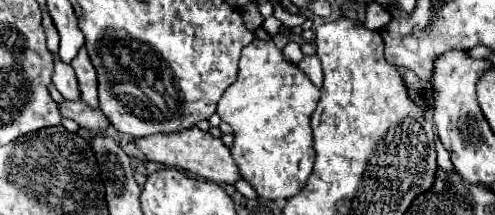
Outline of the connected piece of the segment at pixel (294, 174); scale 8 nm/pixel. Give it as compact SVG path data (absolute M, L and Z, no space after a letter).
M254 39L242 49L238 79L232 83L222 99L218 101L216 113L234 129L234 145L230 147L232 157L242 173L242 177L256 189L260 199L288 199L296 195L308 181L316 153L312 153L312 127L310 117L320 101L320 89L316 89L310 79L294 65L288 63L282 51L272 41Z

